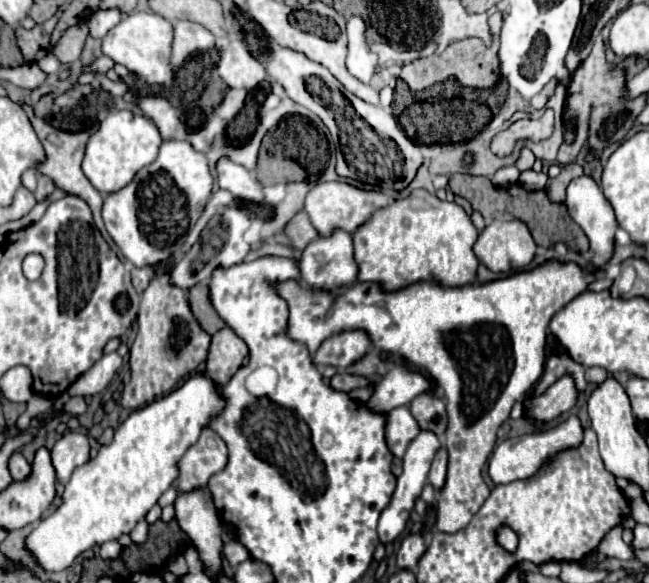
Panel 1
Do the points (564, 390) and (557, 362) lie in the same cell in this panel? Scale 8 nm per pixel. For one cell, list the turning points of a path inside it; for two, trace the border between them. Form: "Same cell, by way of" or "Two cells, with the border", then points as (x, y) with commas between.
Two cells, with the border (530, 395), (531, 398), (541, 397), (559, 378), (569, 375), (574, 380), (574, 385), (581, 396)

